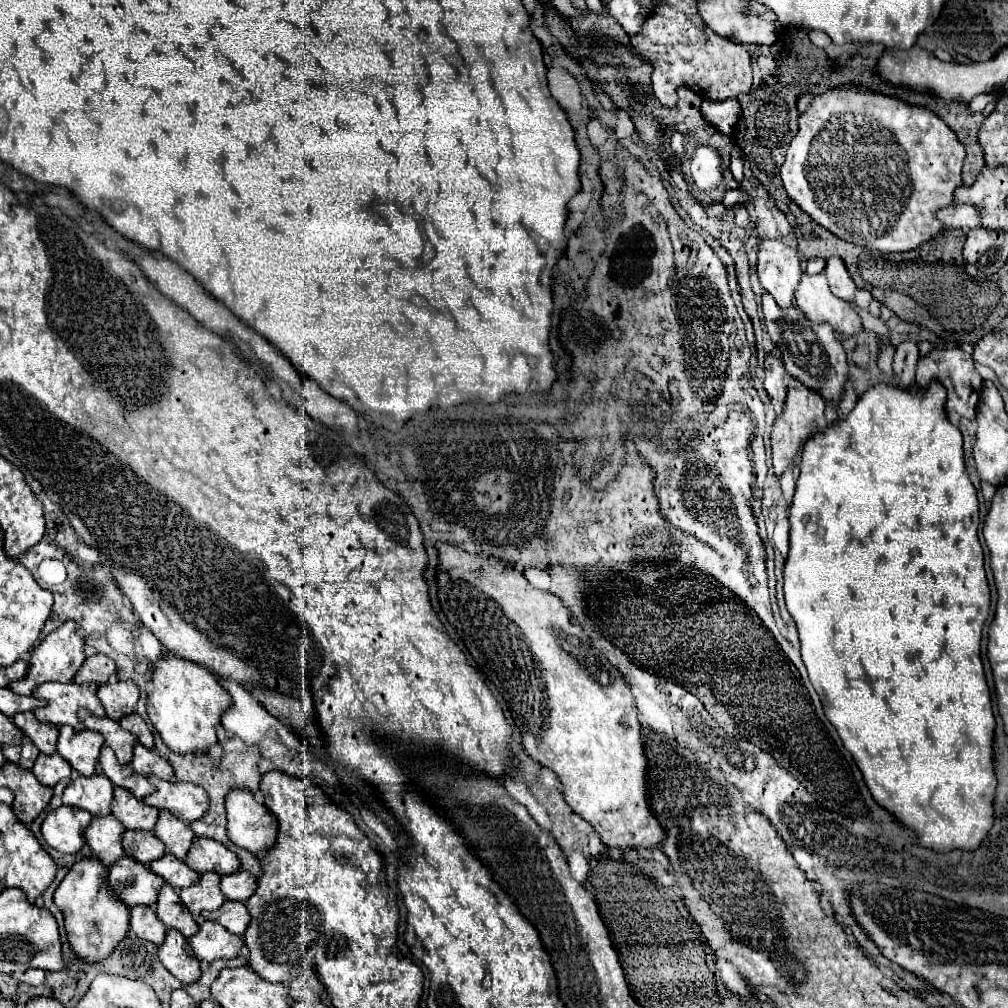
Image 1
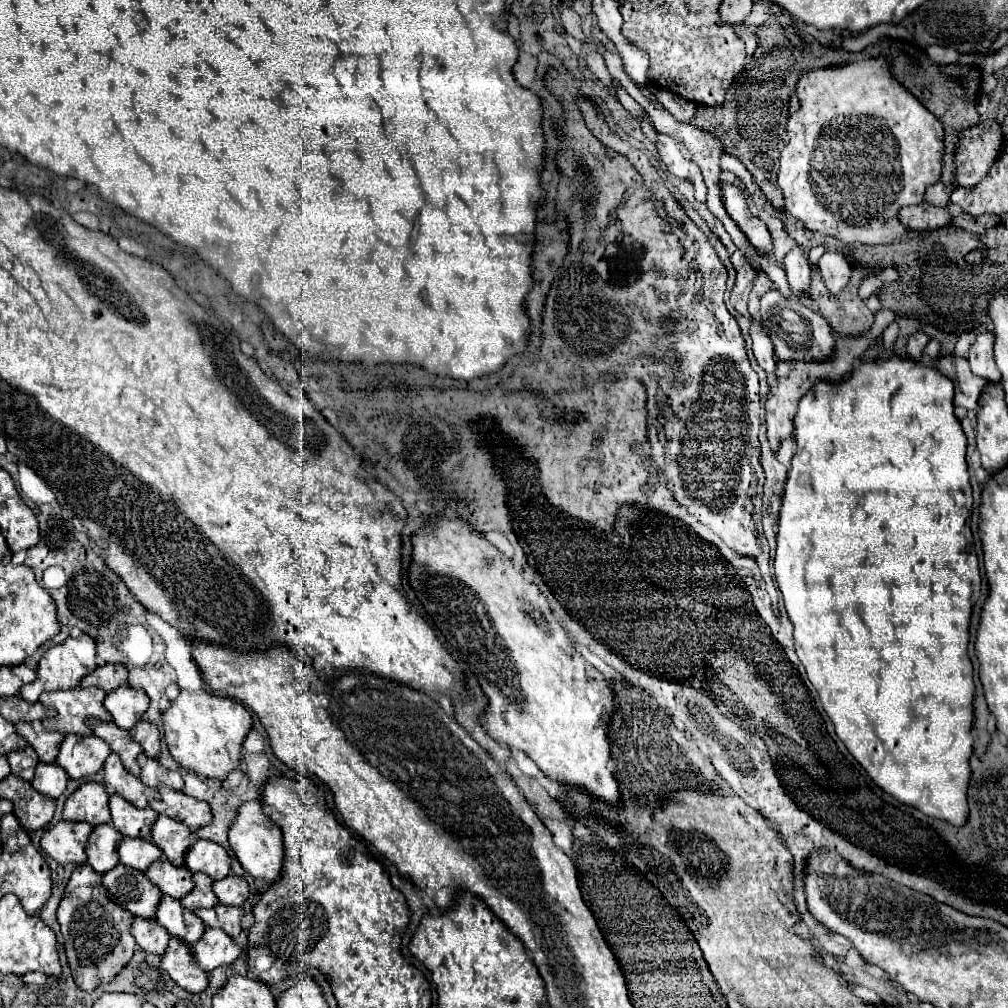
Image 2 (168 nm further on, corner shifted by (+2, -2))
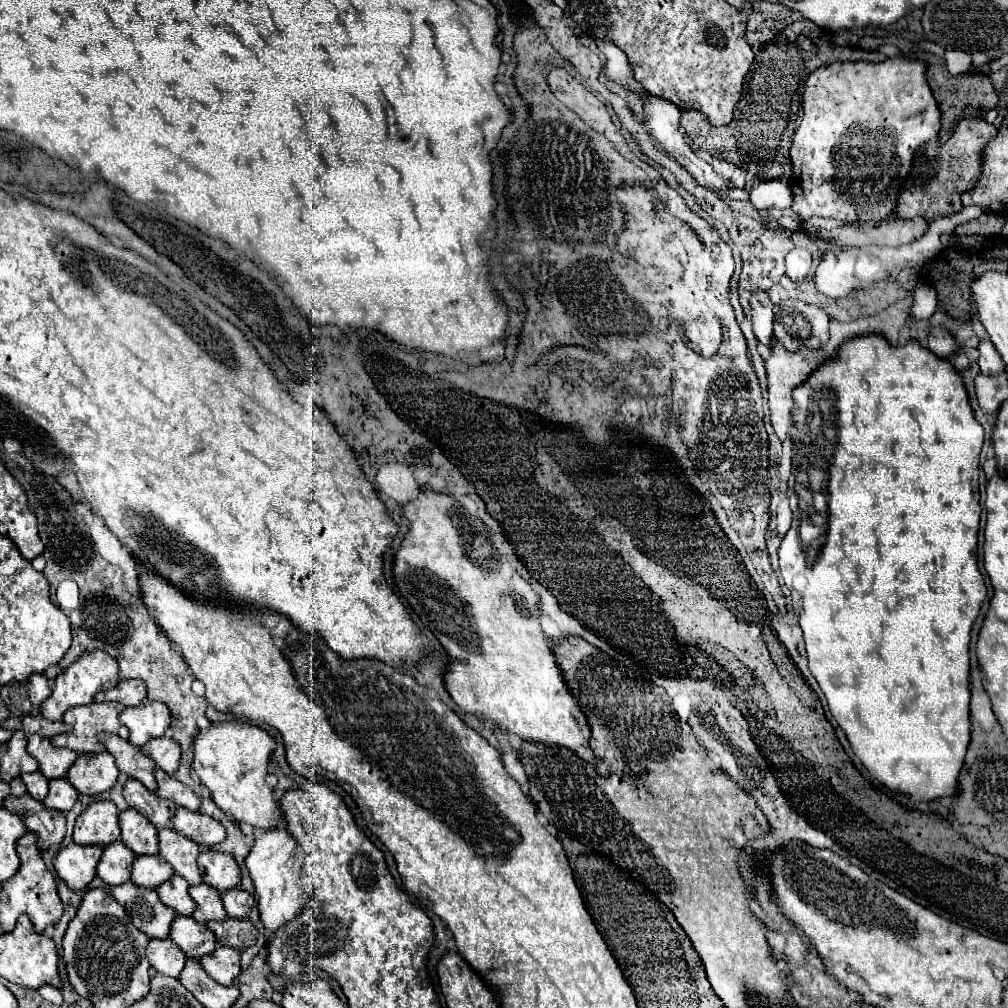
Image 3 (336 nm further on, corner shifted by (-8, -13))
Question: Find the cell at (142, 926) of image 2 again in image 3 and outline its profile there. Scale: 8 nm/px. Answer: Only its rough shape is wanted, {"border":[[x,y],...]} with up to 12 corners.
{"border":[[151,939],[147,959],[157,973],[179,977],[187,961],[171,939]]}

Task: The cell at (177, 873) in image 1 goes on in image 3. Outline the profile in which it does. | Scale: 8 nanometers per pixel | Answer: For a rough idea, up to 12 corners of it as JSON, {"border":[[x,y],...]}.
{"border":[[175,875],[159,885],[159,899],[175,913],[189,917],[195,901],[189,883]]}

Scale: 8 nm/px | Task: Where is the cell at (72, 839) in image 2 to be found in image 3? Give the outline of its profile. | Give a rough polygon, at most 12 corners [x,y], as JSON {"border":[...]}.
{"border":[[77,843],[53,861],[73,891],[85,891],[95,877],[101,847]]}

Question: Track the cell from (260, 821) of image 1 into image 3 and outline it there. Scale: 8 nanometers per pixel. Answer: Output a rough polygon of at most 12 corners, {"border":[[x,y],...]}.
{"border":[[285,827],[261,833],[245,863],[267,931],[311,899],[303,847]]}

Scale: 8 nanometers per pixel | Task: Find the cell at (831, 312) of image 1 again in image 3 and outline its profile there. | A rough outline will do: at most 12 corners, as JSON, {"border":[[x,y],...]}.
{"border":[[803,247],[791,249],[787,277],[805,277],[811,269],[811,253]]}

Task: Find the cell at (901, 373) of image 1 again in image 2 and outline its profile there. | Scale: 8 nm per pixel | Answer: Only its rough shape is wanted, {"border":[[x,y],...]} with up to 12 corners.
{"border":[[923,332],[911,334],[905,356],[919,360],[929,338]]}

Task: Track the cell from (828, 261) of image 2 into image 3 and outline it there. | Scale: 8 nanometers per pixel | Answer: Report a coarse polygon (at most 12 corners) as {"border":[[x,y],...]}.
{"border":[[983,207],[935,219],[901,247],[851,247],[821,257],[815,287],[847,297],[901,269],[921,267],[939,235],[983,215]]}

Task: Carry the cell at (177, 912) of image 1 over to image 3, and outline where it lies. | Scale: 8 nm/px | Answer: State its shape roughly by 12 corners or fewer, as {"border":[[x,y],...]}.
{"border":[[185,915],[173,919],[169,937],[187,959],[211,955],[215,935]]}

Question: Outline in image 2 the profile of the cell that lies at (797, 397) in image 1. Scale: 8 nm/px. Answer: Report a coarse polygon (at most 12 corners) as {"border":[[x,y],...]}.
{"border":[[879,310],[863,338],[839,338],[827,362],[777,362],[767,438],[793,436],[799,400],[817,382],[843,382],[893,320]]}

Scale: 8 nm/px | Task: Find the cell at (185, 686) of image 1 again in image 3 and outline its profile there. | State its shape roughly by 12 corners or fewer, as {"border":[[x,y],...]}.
{"border":[[251,723],[195,737],[193,769],[221,811],[267,831],[275,739]]}

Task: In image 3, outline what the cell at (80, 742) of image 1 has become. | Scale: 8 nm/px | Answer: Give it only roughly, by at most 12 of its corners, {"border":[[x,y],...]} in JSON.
{"border":[[111,753],[79,755],[67,771],[83,795],[109,791],[119,769]]}

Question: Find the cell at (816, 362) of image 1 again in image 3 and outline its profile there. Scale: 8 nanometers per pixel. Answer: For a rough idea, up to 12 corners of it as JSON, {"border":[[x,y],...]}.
{"border":[[787,299],[773,329],[789,351],[829,341],[829,315]]}

